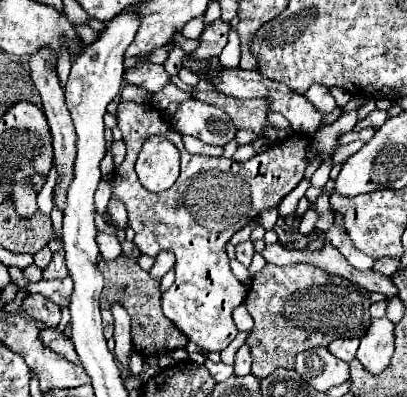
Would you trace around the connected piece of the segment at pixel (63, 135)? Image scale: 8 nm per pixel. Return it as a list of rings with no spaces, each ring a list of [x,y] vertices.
[[[42,49],[40,53],[32,55],[30,57],[30,77],[36,85],[36,89],[40,91],[40,97],[42,97],[42,109],[44,109],[44,115],[48,119],[48,125],[50,125],[50,131],[52,131],[52,141],[54,141],[54,161],[56,161],[56,167],[58,167],[58,173],[60,173],[60,185],[54,193],[54,201],[60,209],[66,207],[66,189],[72,181],[72,165],[74,165],[74,159],[76,159],[76,133],[72,129],[72,119],[70,119],[70,113],[66,109],[66,103],[64,103],[64,89],[60,87],[60,81],[58,81],[58,75],[54,69],[48,67],[48,61],[52,59],[50,51],[48,49]]]

